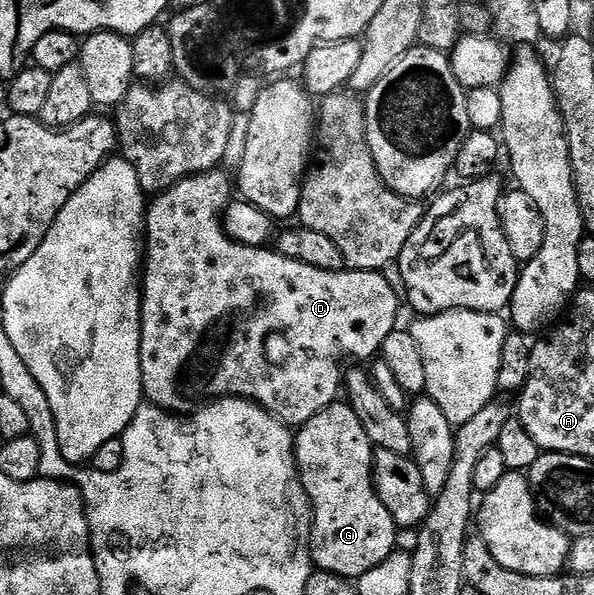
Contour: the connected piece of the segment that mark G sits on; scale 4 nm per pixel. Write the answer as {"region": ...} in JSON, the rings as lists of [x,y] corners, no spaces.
{"region":[[[335,403],[309,423],[297,430],[294,439],[294,457],[298,460],[298,477],[314,509],[314,526],[310,532],[310,557],[321,572],[335,573],[347,579],[364,576],[372,567],[384,563],[388,555],[396,552],[394,545],[400,536],[388,507],[380,503],[380,495],[374,490],[374,444],[368,439],[368,431],[356,419],[349,403]]]}

